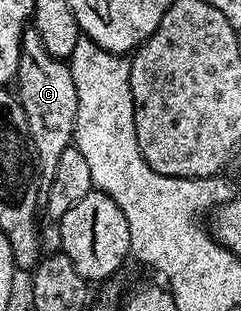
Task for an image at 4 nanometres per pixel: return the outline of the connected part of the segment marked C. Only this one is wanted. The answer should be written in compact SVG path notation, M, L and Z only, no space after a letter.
M34 29L25 30L21 43L19 83L18 98L31 124L30 138L38 156L38 171L41 176L50 177L58 169L62 149L69 147L74 139L78 89L74 89L71 66L65 60L49 55L42 45L40 34Z

